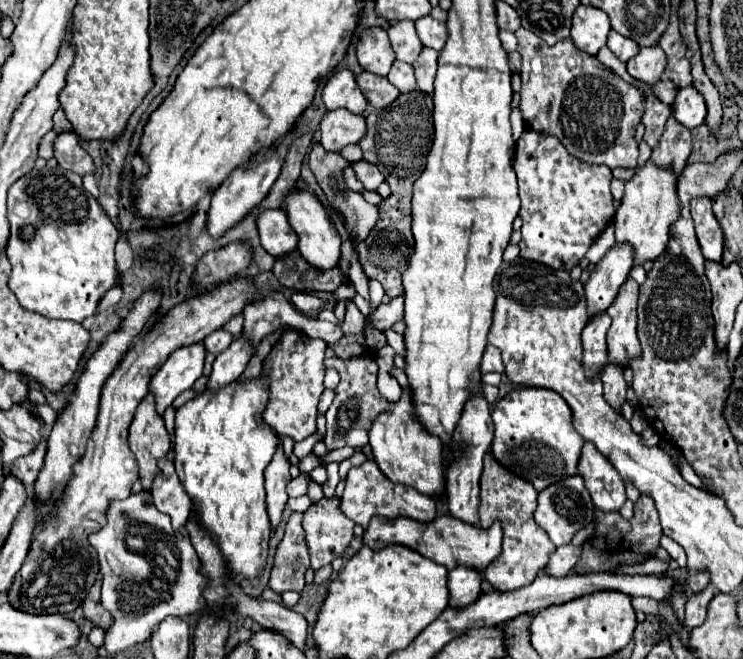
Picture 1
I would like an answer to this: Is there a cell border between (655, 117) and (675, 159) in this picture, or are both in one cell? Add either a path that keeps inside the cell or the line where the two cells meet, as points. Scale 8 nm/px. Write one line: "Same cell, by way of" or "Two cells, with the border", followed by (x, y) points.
Two cells, with the border (653, 150), (655, 147), (659, 146), (662, 134), (664, 133), (666, 127), (666, 122), (670, 119), (671, 115)

